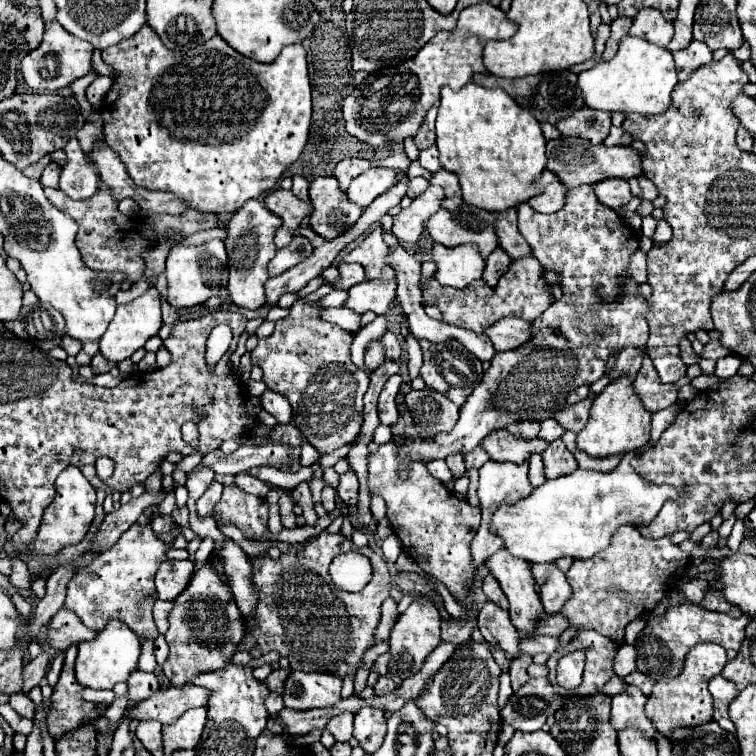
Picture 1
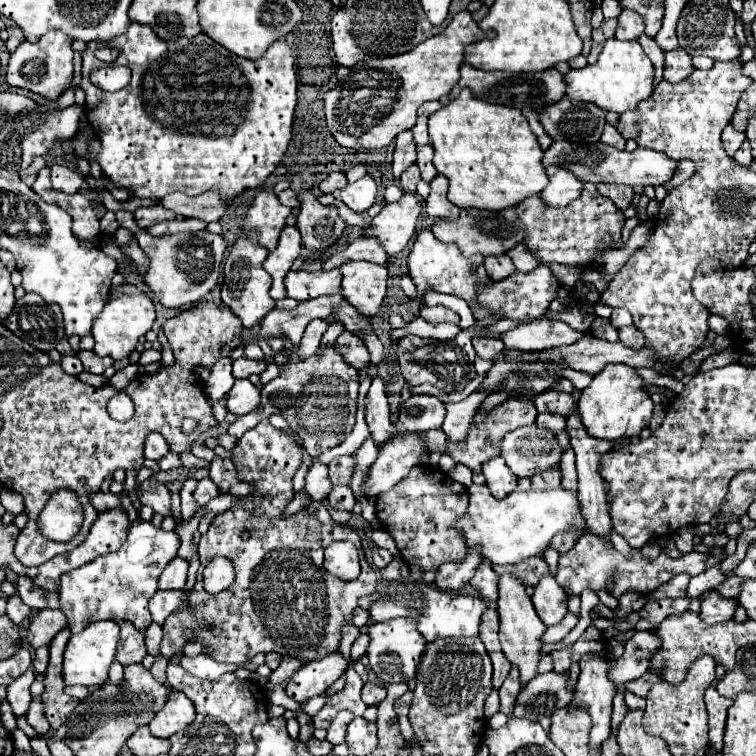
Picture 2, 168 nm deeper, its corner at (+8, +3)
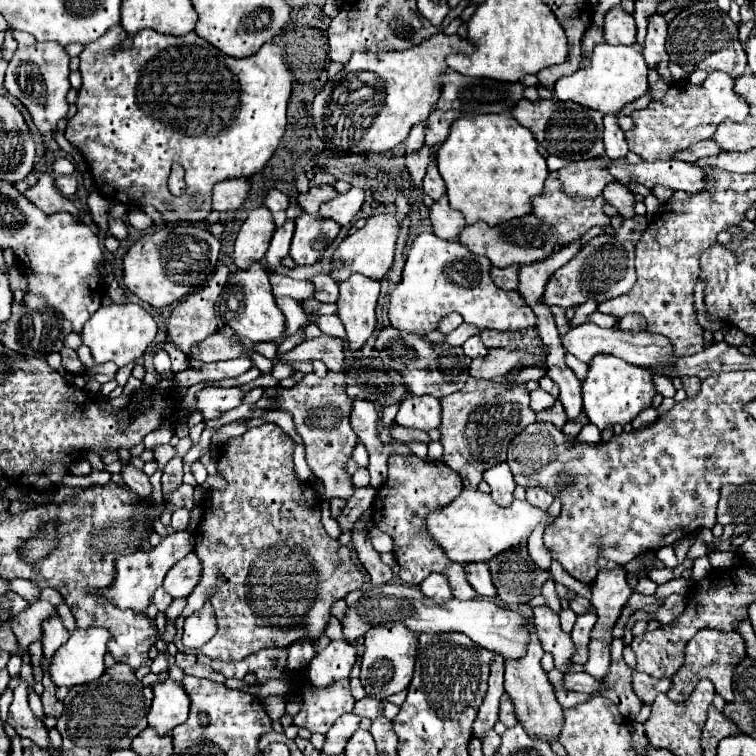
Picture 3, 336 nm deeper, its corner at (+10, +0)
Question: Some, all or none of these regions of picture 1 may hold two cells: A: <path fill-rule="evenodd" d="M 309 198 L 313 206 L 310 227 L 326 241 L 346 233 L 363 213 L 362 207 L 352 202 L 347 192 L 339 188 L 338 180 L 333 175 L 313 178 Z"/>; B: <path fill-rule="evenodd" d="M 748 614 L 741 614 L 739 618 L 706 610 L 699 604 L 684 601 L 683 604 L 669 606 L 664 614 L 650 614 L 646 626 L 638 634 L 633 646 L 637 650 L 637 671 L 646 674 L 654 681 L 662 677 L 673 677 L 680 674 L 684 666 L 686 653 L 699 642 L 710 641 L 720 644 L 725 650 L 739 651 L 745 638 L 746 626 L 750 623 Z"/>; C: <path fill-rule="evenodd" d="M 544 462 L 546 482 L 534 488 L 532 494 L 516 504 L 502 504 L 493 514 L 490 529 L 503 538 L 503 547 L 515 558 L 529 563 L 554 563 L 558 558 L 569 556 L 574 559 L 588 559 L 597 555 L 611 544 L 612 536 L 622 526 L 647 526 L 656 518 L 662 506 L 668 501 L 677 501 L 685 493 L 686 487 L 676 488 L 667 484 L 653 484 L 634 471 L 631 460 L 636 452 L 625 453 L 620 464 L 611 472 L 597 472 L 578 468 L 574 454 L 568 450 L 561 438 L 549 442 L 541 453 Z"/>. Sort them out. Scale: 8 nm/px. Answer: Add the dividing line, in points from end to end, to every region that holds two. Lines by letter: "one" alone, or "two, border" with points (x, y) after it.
A: one
B: one
C: two, border (577, 467), (569, 473), (547, 479)

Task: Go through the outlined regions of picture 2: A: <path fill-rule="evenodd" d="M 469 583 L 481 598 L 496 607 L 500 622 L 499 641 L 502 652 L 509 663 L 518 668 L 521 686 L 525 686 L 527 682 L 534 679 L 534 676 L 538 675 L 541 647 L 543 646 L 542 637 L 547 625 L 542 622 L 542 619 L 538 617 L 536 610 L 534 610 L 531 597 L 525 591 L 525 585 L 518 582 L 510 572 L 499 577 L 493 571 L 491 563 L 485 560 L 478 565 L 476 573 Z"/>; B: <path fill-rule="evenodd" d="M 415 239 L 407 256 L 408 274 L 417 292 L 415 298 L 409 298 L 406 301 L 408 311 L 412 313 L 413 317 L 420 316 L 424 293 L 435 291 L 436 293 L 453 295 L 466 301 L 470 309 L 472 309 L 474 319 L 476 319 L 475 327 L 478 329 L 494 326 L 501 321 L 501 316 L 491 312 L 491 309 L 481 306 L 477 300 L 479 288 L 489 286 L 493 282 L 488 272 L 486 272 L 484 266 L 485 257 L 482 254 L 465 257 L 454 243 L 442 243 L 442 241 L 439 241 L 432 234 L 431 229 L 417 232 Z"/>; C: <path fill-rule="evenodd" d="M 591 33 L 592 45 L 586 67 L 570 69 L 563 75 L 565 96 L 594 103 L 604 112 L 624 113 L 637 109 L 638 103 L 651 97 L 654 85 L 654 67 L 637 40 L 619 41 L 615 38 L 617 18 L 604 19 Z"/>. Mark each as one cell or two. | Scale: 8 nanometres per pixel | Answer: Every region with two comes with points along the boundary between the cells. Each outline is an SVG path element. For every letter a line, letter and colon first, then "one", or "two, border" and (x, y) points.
A: two, border (499, 577), (498, 595), (494, 605)
B: one
C: two, border (614, 38), (610, 37), (603, 43), (597, 58), (589, 64)

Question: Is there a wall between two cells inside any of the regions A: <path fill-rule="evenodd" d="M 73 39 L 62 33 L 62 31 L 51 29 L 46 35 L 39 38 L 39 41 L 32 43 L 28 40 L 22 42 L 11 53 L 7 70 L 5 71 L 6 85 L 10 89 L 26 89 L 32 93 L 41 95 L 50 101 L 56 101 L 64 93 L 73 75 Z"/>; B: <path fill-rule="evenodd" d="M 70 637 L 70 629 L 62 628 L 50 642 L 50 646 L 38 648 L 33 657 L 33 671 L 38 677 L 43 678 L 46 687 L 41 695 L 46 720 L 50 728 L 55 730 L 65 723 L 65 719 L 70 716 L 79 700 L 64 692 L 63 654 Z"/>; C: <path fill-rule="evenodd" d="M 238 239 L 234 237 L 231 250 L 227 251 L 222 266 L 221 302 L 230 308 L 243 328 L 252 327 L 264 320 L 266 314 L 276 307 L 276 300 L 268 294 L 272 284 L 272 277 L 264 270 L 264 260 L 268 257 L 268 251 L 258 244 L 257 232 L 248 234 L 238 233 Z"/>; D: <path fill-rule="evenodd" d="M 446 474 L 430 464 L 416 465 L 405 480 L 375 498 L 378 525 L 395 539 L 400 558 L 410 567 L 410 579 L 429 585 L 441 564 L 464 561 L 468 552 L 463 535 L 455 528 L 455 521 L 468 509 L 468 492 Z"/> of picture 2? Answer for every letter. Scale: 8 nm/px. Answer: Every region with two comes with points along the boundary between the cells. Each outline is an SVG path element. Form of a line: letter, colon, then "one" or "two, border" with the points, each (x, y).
A: one
B: two, border (48, 647), (47, 666), (42, 676)
C: one
D: one

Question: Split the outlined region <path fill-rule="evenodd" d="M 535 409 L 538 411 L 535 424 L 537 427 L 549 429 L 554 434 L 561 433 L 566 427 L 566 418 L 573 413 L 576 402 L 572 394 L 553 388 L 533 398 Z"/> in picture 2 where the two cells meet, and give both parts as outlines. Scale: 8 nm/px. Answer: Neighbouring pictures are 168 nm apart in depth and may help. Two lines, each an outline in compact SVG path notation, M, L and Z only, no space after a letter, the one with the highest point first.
M553 388L547 389L543 393L533 398L535 409L538 413L557 413L559 416L567 417L576 408L576 402L572 394L558 391Z
M538 413L535 424L537 427L549 429L554 434L561 433L566 427L566 418L557 413Z

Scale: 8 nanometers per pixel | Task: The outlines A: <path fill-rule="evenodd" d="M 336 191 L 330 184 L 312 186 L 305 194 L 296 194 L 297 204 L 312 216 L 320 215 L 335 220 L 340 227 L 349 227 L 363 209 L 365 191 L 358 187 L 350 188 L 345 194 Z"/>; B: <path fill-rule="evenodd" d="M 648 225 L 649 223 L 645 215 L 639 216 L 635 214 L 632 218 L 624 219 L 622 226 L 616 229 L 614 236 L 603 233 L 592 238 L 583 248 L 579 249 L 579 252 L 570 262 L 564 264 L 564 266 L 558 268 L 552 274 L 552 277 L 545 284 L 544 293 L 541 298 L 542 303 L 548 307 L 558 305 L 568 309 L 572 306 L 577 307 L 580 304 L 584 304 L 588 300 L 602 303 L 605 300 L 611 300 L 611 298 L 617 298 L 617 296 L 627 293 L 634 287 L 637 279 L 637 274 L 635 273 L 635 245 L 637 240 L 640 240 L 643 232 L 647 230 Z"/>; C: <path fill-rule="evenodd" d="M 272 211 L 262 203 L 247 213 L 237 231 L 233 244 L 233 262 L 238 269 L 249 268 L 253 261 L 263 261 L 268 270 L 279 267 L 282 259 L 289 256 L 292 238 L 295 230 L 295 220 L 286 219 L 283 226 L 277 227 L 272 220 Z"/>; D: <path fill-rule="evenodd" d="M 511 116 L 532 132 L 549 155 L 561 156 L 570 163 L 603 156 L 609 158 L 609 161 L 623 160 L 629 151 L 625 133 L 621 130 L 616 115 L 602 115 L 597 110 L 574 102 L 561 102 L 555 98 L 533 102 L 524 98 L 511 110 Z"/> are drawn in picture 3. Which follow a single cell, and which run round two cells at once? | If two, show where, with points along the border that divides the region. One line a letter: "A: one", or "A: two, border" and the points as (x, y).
A: two, border (338, 193), (319, 206), (318, 214)
B: one
C: two, border (276, 228), (271, 235), (269, 245), (262, 258), (263, 260)
D: two, border (603, 115), (602, 142), (604, 155)

